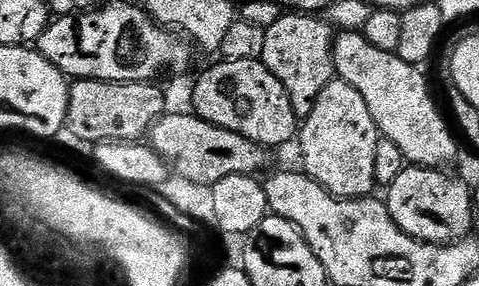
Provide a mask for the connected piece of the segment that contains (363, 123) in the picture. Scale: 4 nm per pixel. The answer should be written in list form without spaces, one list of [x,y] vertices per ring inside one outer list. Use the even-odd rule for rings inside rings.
[[[330,81],[325,91],[317,95],[313,111],[302,122],[297,137],[297,146],[303,152],[302,168],[308,177],[312,177],[335,198],[372,196],[377,189],[373,175],[373,154],[377,151],[380,136],[379,125],[373,123],[369,106],[358,91],[344,81]]]

